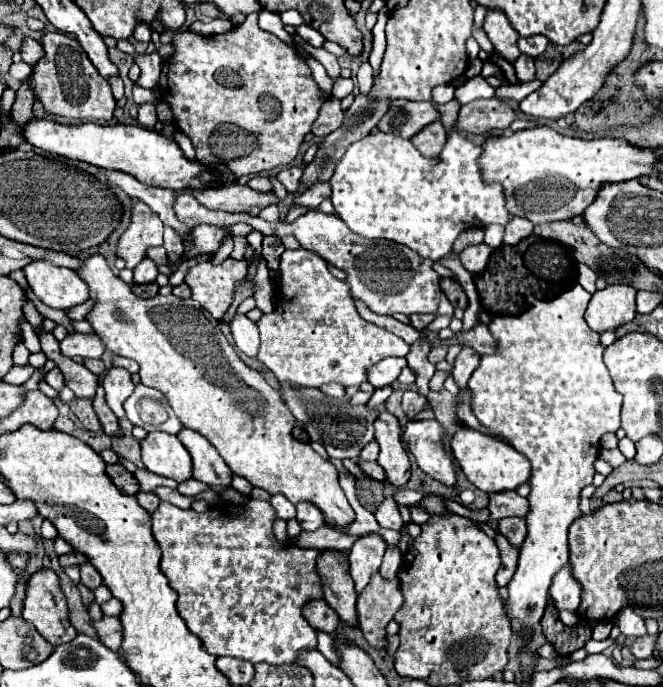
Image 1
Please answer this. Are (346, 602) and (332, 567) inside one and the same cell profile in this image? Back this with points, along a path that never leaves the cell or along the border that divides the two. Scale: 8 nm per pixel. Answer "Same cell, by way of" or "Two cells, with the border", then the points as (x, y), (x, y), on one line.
Same cell, by way of (337, 585)

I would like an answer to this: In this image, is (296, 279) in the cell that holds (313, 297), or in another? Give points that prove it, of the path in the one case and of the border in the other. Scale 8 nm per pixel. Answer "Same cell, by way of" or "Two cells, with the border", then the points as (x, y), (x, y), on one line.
Same cell, by way of (311, 283)

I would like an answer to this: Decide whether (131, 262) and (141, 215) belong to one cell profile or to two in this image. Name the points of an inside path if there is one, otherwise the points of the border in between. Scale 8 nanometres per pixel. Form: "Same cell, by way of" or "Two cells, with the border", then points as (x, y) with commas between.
Same cell, by way of (135, 239)

